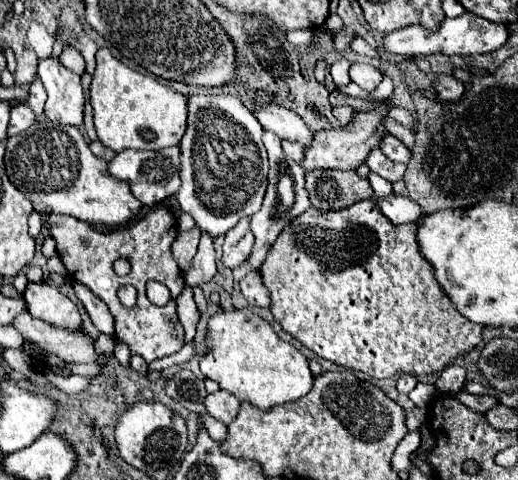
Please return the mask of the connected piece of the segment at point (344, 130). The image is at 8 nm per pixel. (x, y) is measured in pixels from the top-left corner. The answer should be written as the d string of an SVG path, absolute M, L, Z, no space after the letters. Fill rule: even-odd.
M386 100L380 108L372 110L372 112L356 112L354 120L348 126L342 126L338 130L320 130L314 134L312 144L306 146L304 150L304 170L312 172L312 170L354 170L360 164L364 164L366 154L370 148L380 146L382 140L382 116L386 116L390 110L390 102Z

